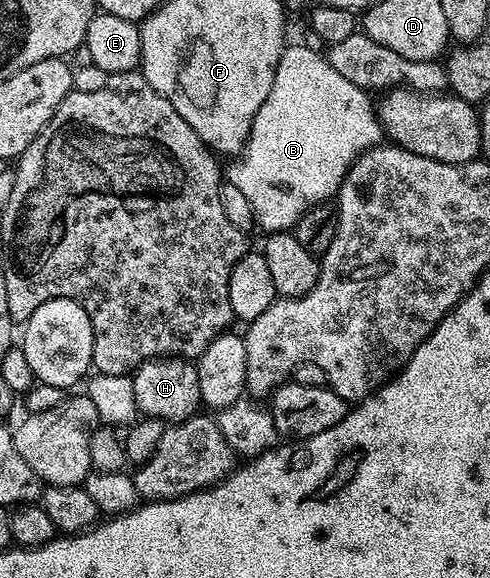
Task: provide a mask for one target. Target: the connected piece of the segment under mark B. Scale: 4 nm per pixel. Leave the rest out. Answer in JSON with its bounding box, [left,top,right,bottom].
[227,44,382,232]

